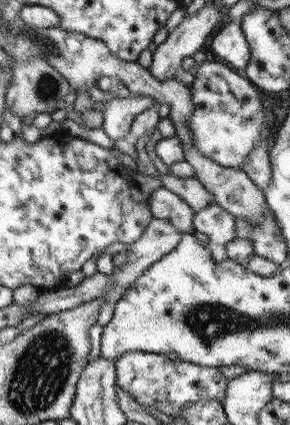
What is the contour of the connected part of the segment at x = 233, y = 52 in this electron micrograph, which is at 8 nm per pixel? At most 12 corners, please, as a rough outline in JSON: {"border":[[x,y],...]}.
{"border":[[226,23],[207,50],[243,70],[251,58],[240,25]]}

